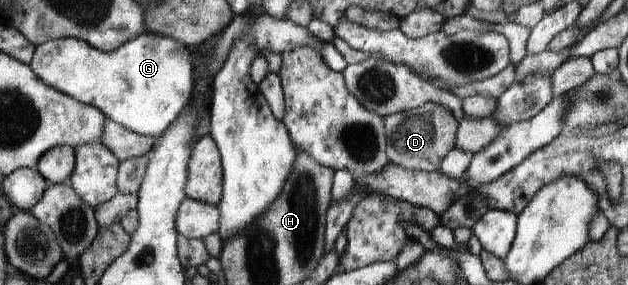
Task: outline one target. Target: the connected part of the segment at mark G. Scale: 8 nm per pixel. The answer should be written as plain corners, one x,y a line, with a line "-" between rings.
152,32
125,43
111,53
101,52
79,39
49,40
35,46
29,67
49,87
99,108
108,119
127,131
154,140
180,118
195,89
195,72
187,45

